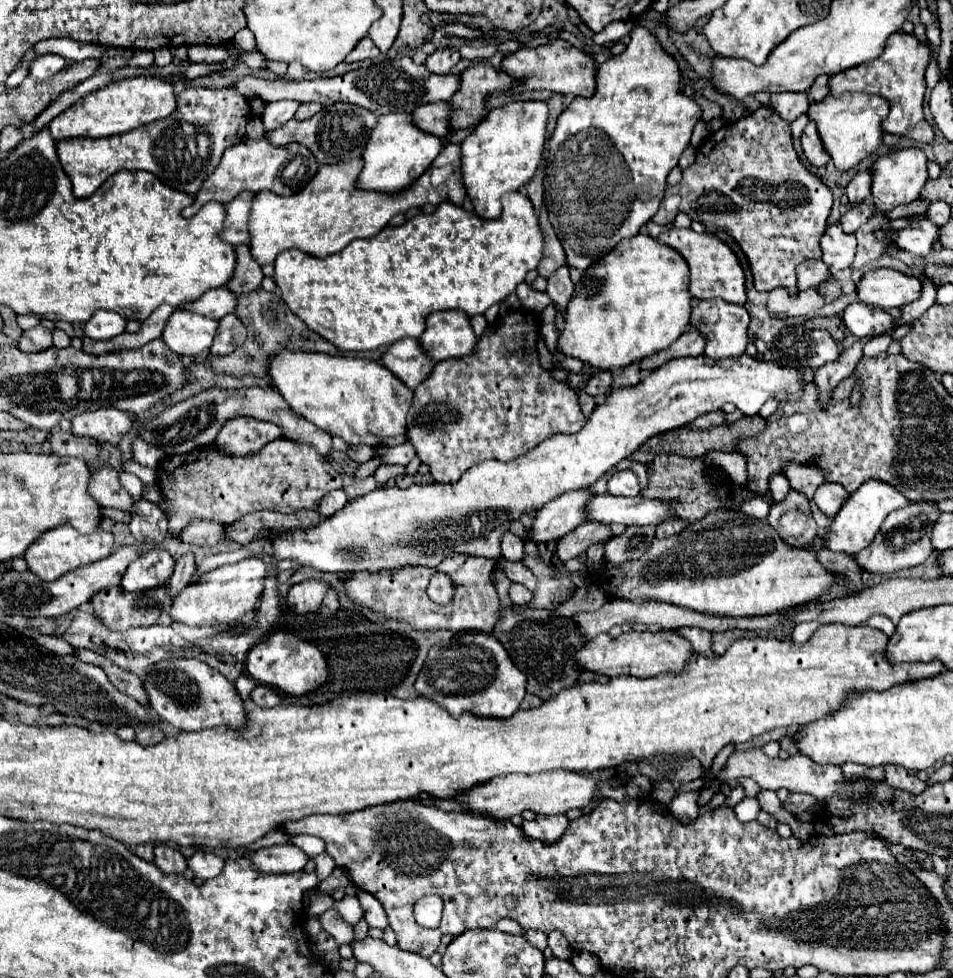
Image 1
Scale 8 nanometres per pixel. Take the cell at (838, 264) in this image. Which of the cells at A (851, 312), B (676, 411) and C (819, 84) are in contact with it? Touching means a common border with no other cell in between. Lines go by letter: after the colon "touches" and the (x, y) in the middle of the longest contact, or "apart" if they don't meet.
A: apart
B: apart
C: apart

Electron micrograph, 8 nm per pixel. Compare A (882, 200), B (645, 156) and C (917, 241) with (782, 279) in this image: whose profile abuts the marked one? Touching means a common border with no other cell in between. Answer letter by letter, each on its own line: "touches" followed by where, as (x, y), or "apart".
A: apart
B: touches (660, 202)
C: apart

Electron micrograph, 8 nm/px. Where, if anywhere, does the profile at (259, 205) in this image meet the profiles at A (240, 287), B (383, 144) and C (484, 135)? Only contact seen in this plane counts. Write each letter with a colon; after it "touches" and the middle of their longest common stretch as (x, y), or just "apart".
A: touches (252, 256)
B: touches (382, 191)
C: touches (461, 170)

